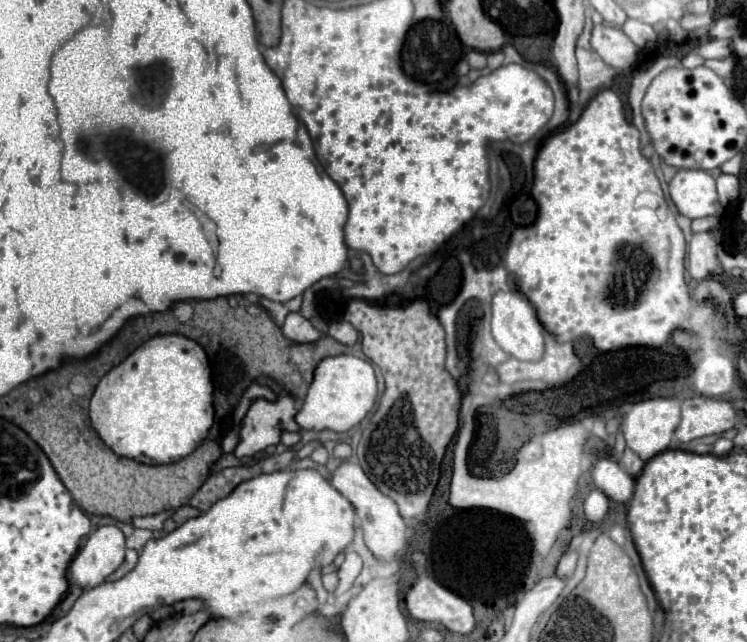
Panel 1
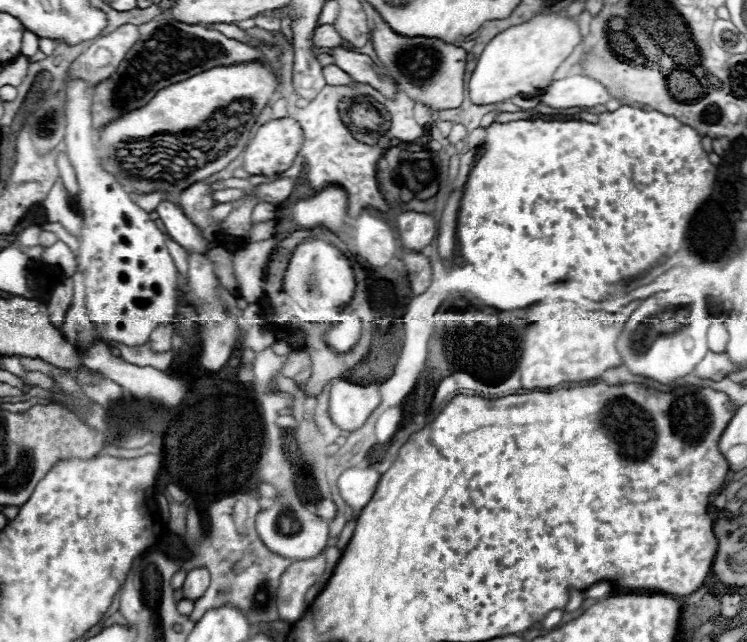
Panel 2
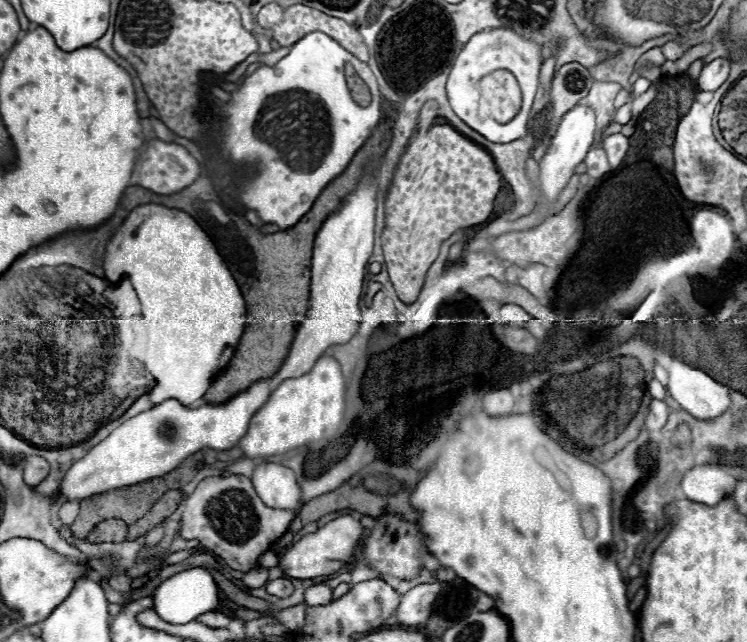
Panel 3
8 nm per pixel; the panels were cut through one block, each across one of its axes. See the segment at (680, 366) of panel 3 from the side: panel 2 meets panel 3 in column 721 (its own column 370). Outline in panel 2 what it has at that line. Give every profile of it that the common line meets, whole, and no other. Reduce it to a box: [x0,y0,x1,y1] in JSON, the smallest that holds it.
[330,380,380,430]

